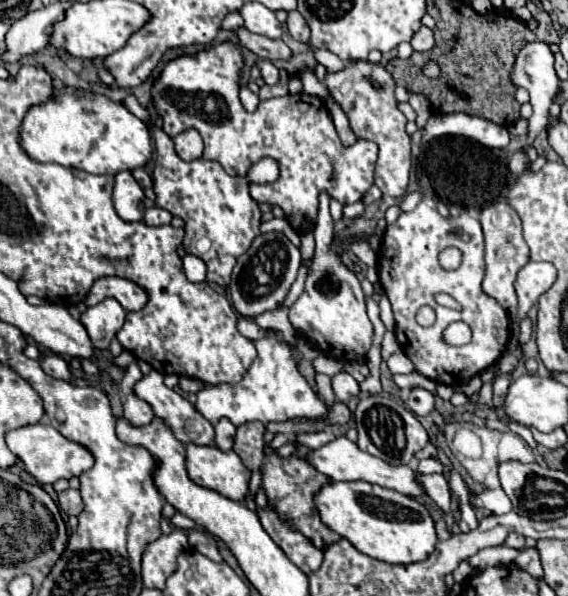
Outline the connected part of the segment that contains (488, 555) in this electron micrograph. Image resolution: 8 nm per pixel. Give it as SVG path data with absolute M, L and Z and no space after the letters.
M494 546L494 548L484 548L478 554L474 554L468 562L472 566L472 570L484 570L490 566L508 566L520 552L512 550L512 548L504 548L504 546Z

